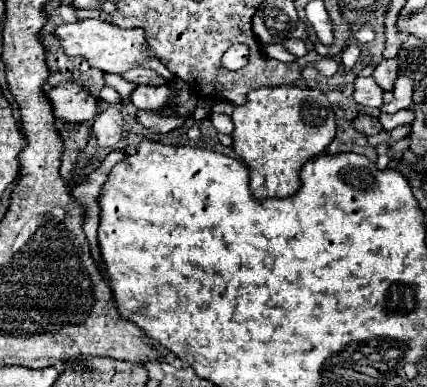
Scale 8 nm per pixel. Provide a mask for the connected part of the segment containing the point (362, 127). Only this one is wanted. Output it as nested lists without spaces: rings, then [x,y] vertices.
[[[366,113],[356,115],[356,119],[354,119],[354,127],[356,127],[358,133],[362,133],[362,135],[366,135],[366,137],[368,137],[368,135],[376,135],[376,133],[382,129],[380,121],[378,121],[376,117],[366,115]]]

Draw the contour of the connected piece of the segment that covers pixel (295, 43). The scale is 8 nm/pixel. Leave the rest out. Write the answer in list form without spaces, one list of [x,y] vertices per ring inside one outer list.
[[[286,39],[286,41],[282,41],[282,45],[286,47],[286,51],[290,51],[292,55],[296,55],[298,59],[306,55],[306,45],[300,39]]]

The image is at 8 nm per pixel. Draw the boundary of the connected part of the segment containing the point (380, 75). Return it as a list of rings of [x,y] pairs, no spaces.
[[[384,59],[382,63],[378,63],[378,67],[372,73],[376,83],[386,91],[392,89],[392,85],[396,81],[396,75],[398,75],[398,61],[396,59]]]

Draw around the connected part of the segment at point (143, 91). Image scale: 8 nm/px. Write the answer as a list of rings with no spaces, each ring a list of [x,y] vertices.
[[[140,85],[132,93],[132,103],[144,111],[164,111],[170,107],[170,99],[176,97],[176,91],[170,85]]]

